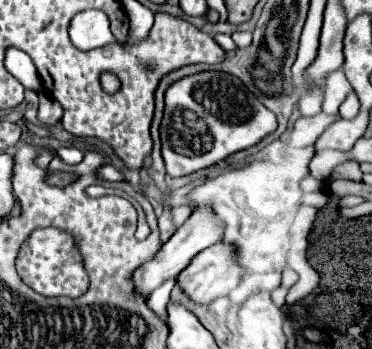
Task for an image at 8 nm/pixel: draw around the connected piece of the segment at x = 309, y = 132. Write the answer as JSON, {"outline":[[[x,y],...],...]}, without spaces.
{"outline":[[[316,115],[312,119],[304,119],[302,117],[302,119],[298,119],[294,123],[294,129],[288,135],[288,141],[294,143],[294,145],[298,143],[298,147],[304,147],[308,143],[314,143],[320,137],[320,133],[326,129],[326,125],[330,125],[336,119],[338,119],[338,115],[336,117],[330,117],[330,119],[326,119],[324,115]]]}

